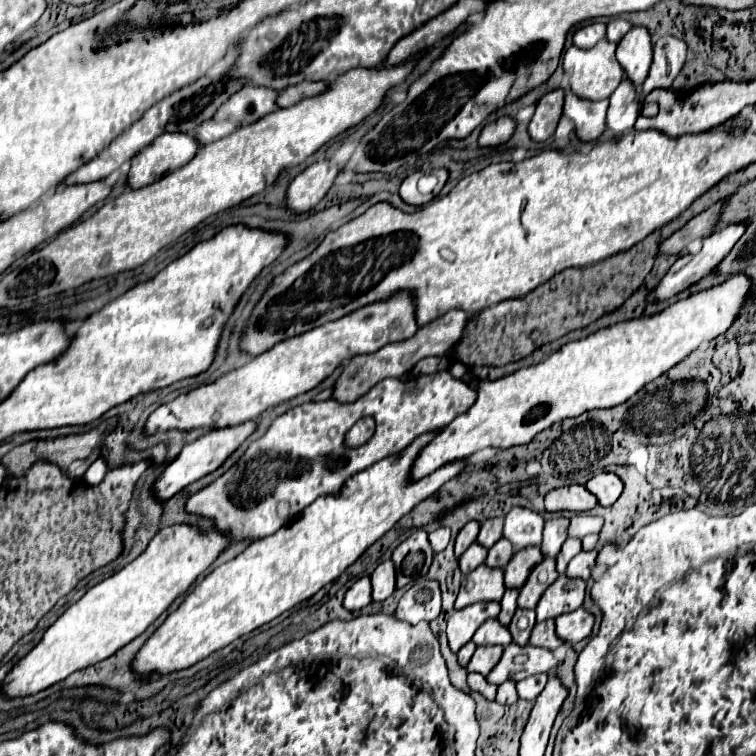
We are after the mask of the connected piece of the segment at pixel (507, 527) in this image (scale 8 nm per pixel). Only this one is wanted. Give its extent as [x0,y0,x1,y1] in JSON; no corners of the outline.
[504,507,544,551]

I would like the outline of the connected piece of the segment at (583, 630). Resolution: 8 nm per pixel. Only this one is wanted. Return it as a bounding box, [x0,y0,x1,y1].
[556,607,594,645]

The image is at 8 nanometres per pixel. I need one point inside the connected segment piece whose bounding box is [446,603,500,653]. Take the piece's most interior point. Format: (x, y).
(462, 625)

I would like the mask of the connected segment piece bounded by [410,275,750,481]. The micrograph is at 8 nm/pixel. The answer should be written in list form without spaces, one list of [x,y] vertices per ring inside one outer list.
[[[732,275],[722,285],[694,293],[688,299],[680,299],[674,305],[666,307],[662,313],[616,323],[612,327],[596,331],[586,339],[562,345],[558,351],[554,351],[548,359],[540,361],[538,365],[530,365],[498,381],[480,381],[478,399],[472,405],[472,409],[466,415],[460,415],[460,419],[454,419],[442,433],[438,433],[436,438],[420,451],[420,455],[412,465],[410,481],[420,481],[426,475],[440,469],[442,465],[458,459],[468,459],[472,453],[486,447],[510,449],[516,445],[526,445],[540,431],[552,427],[558,421],[564,421],[568,417],[578,417],[592,409],[616,407],[628,401],[644,385],[648,385],[650,381],[654,381],[656,377],[678,365],[684,357],[688,357],[700,343],[712,341],[714,337],[722,335],[738,317],[738,311],[748,297],[748,289],[750,289],[750,279],[746,275]]]

